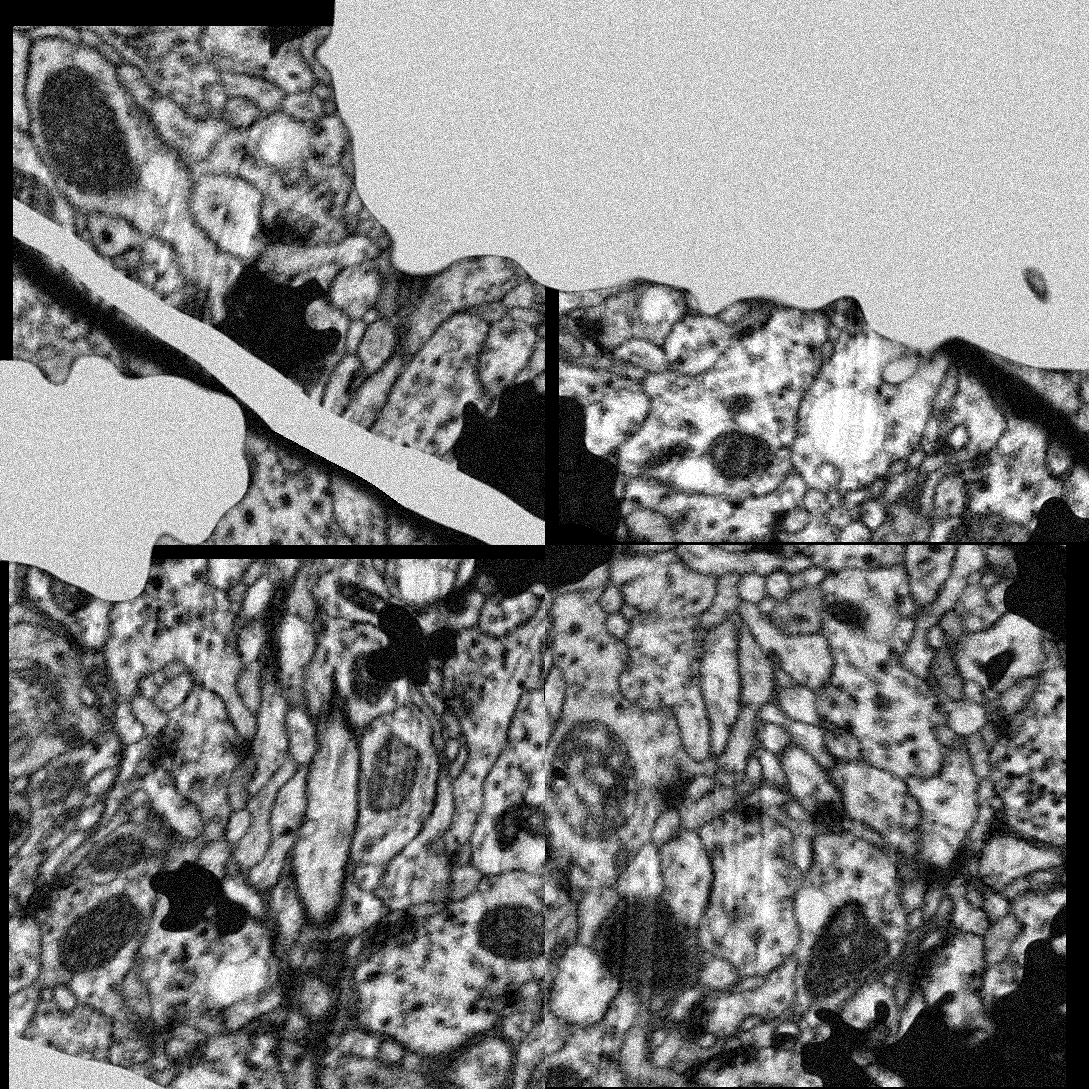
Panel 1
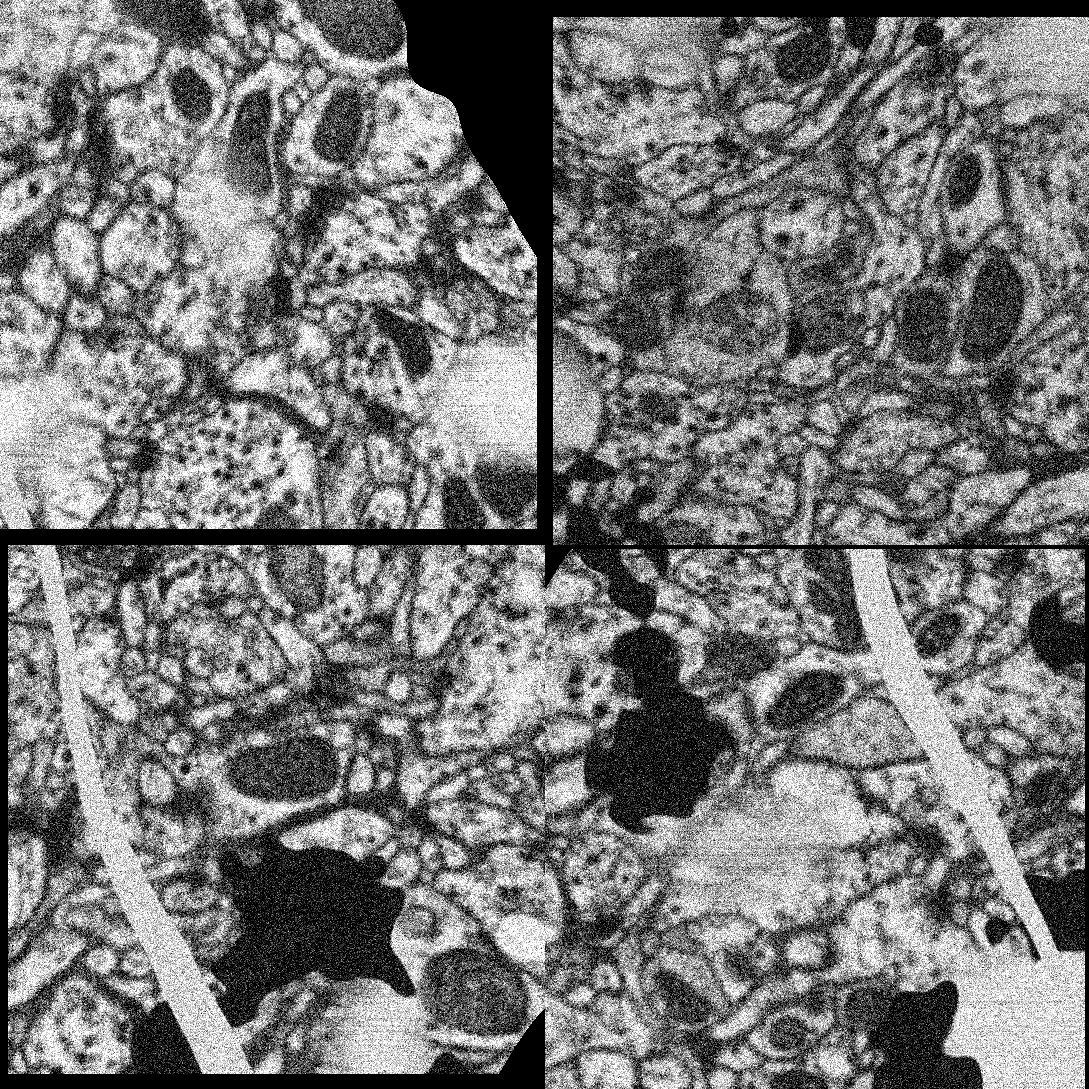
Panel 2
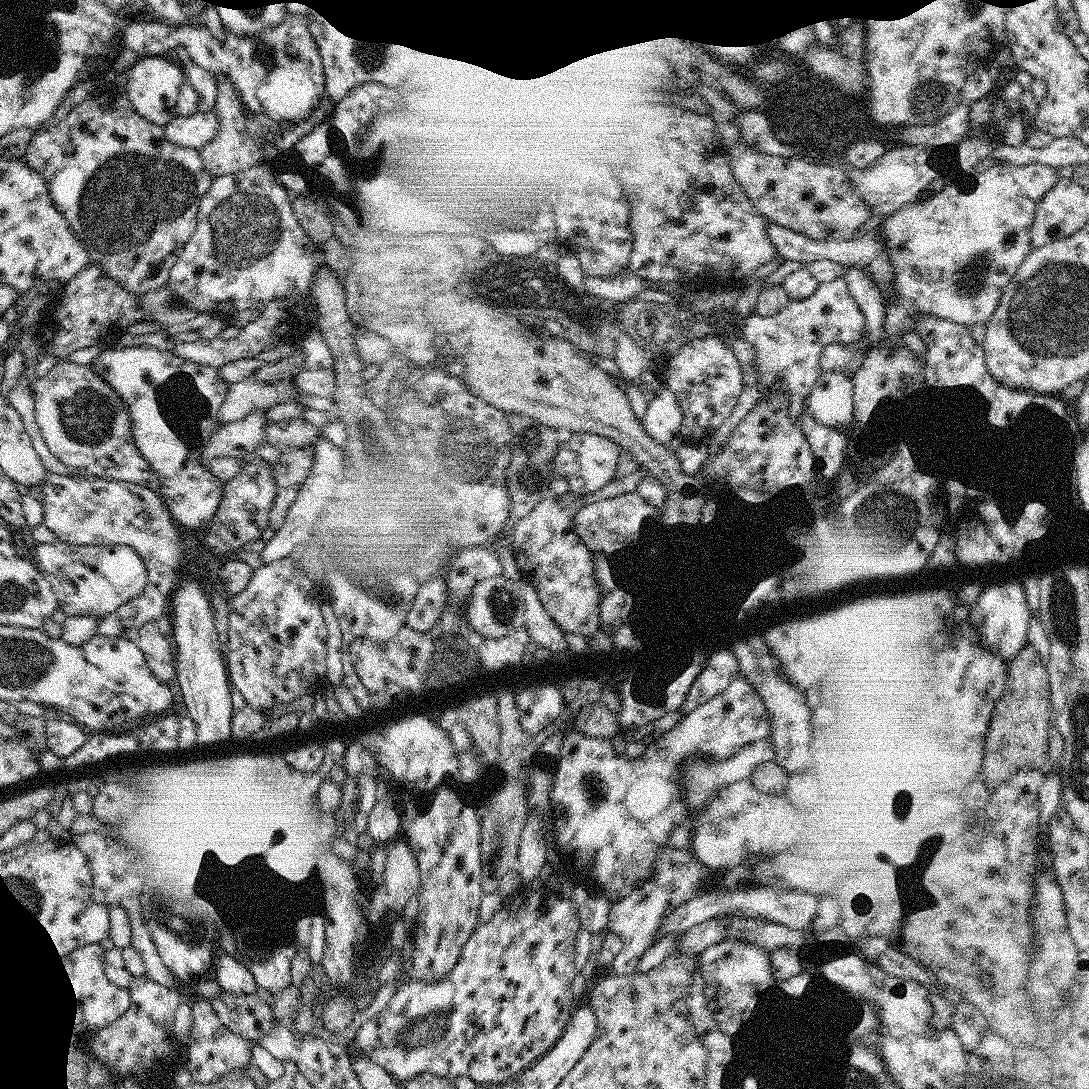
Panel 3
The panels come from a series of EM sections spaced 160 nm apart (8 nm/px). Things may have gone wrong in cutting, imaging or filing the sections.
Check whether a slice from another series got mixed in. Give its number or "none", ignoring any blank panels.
none

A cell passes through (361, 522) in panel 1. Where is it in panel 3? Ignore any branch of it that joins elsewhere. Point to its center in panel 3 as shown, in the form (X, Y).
(720, 672)

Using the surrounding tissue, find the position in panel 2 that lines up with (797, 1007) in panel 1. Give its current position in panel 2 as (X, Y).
(263, 84)

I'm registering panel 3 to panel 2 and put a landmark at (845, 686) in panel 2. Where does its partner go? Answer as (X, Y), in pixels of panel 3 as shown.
(1072, 711)

